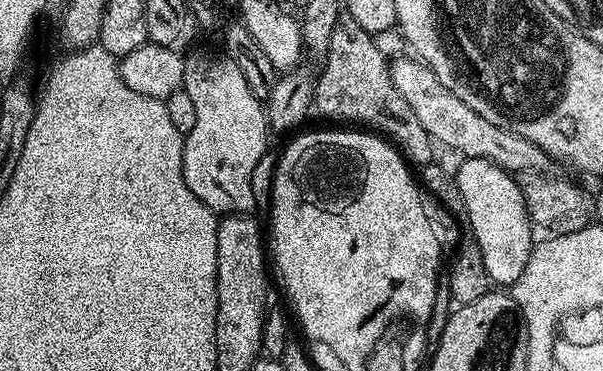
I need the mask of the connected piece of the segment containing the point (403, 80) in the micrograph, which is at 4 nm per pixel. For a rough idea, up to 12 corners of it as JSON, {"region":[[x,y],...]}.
{"region":[[414,56],[392,84],[439,147],[511,172],[549,171],[532,140],[484,120]]}

